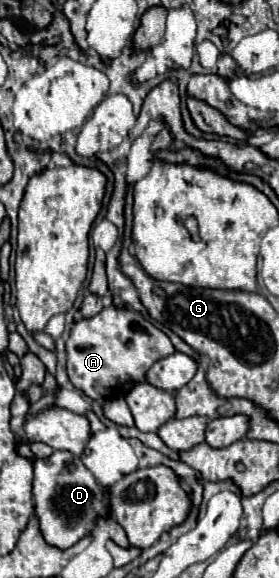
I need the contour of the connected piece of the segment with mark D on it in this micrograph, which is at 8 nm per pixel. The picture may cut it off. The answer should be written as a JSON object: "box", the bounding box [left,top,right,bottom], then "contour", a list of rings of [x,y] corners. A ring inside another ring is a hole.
{"box":[16,440,192,550],"contour":[[[18,440],[16,454],[26,456],[34,464],[34,502],[36,502],[36,514],[40,518],[40,530],[42,530],[46,542],[60,550],[74,546],[82,536],[86,536],[94,530],[94,526],[100,518],[106,518],[106,516],[116,518],[116,522],[120,522],[120,526],[126,530],[130,544],[144,550],[144,548],[150,548],[164,532],[182,524],[188,518],[190,508],[192,508],[192,500],[190,500],[188,492],[182,488],[180,478],[174,474],[172,468],[162,466],[162,464],[136,470],[136,472],[124,476],[120,482],[116,482],[114,488],[102,490],[102,486],[96,482],[92,472],[82,464],[82,460],[70,452],[54,452],[52,456],[42,460],[30,452],[30,446],[26,440]]]}

